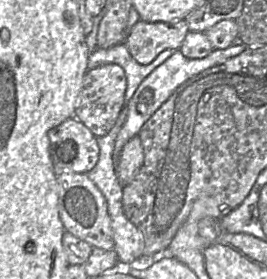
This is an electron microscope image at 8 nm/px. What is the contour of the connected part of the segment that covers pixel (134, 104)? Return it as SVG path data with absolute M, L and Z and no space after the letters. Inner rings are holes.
M244 43L231 45L225 49L215 49L208 56L199 59L186 58L181 51L176 50L161 65L156 67L138 86L128 102L128 113L124 124L117 134L112 152L114 167L118 165L124 145L134 136L139 134L143 124L156 112L156 110L171 96L177 87L192 76L242 53L248 46Z

